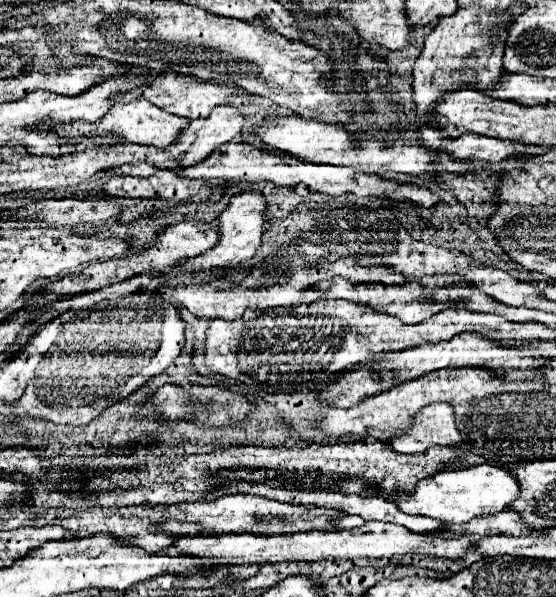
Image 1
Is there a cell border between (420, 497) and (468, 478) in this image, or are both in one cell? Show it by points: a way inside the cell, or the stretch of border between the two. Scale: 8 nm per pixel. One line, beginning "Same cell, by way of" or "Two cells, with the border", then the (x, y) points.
Same cell, by way of (444, 488)

